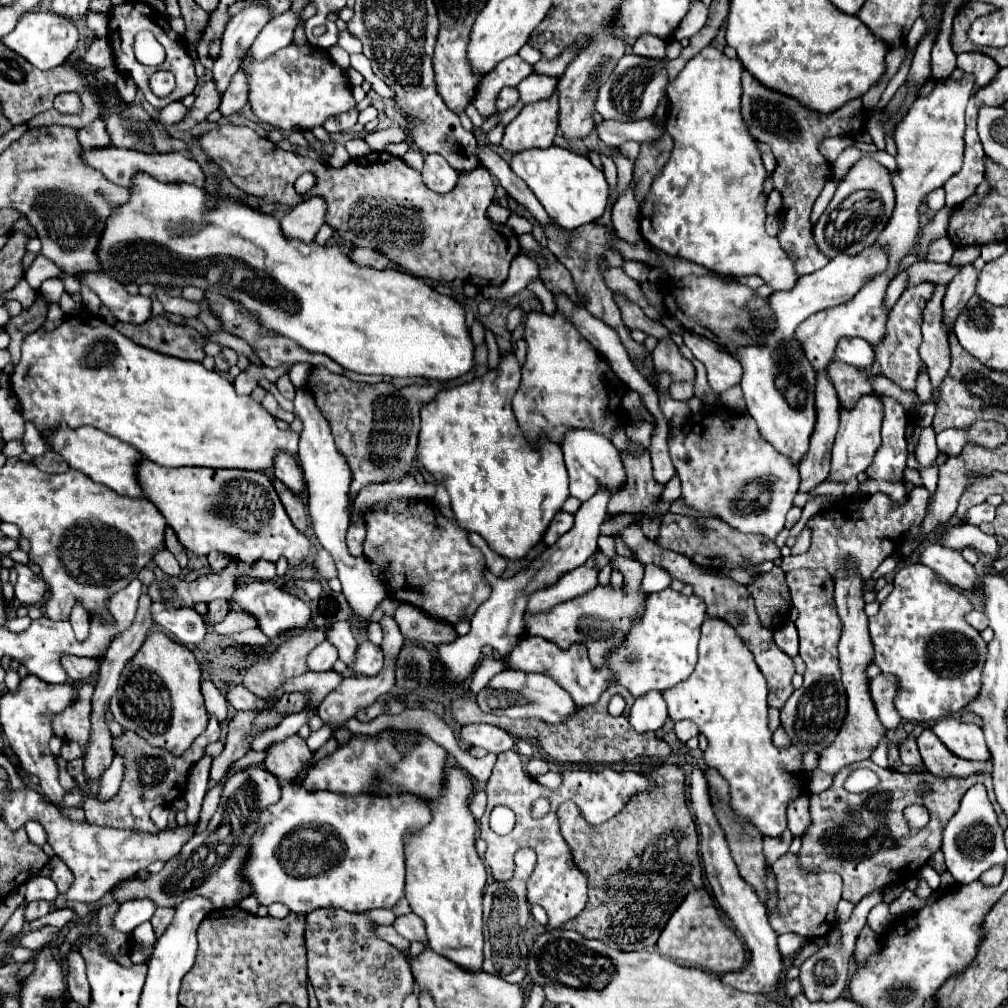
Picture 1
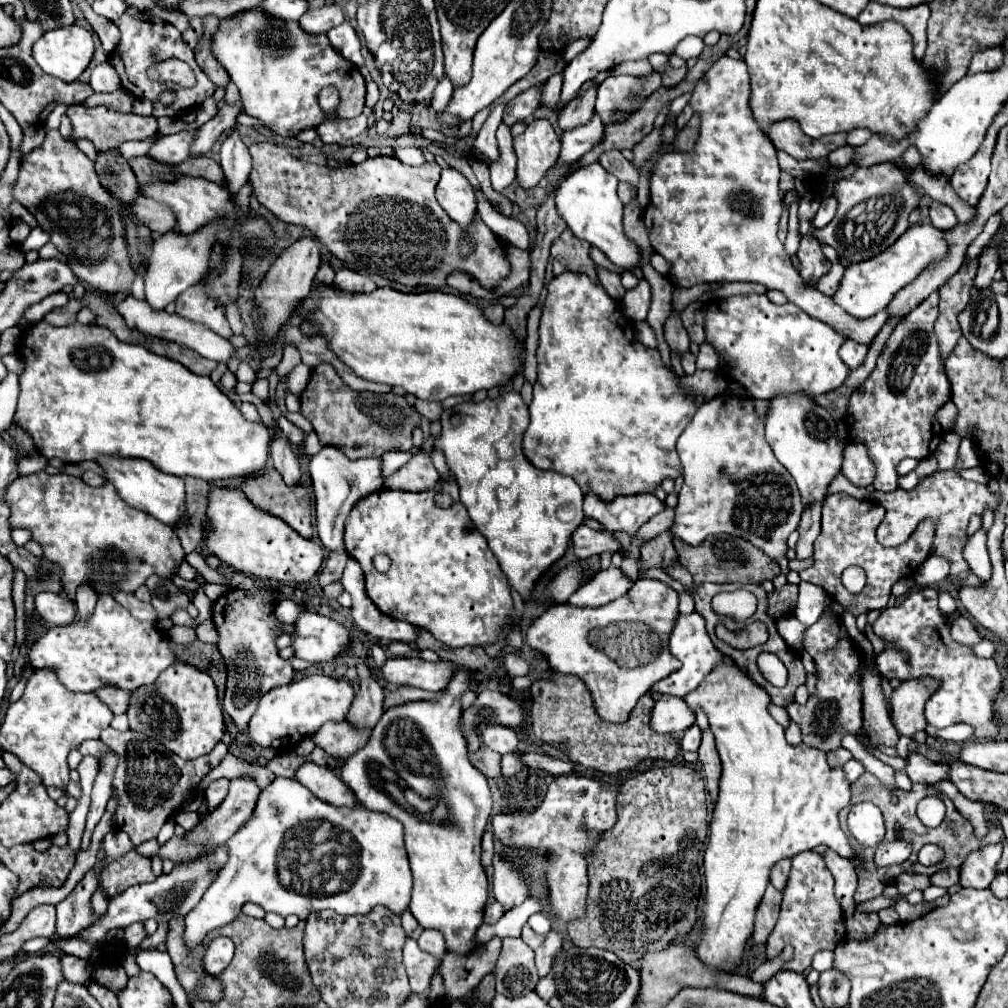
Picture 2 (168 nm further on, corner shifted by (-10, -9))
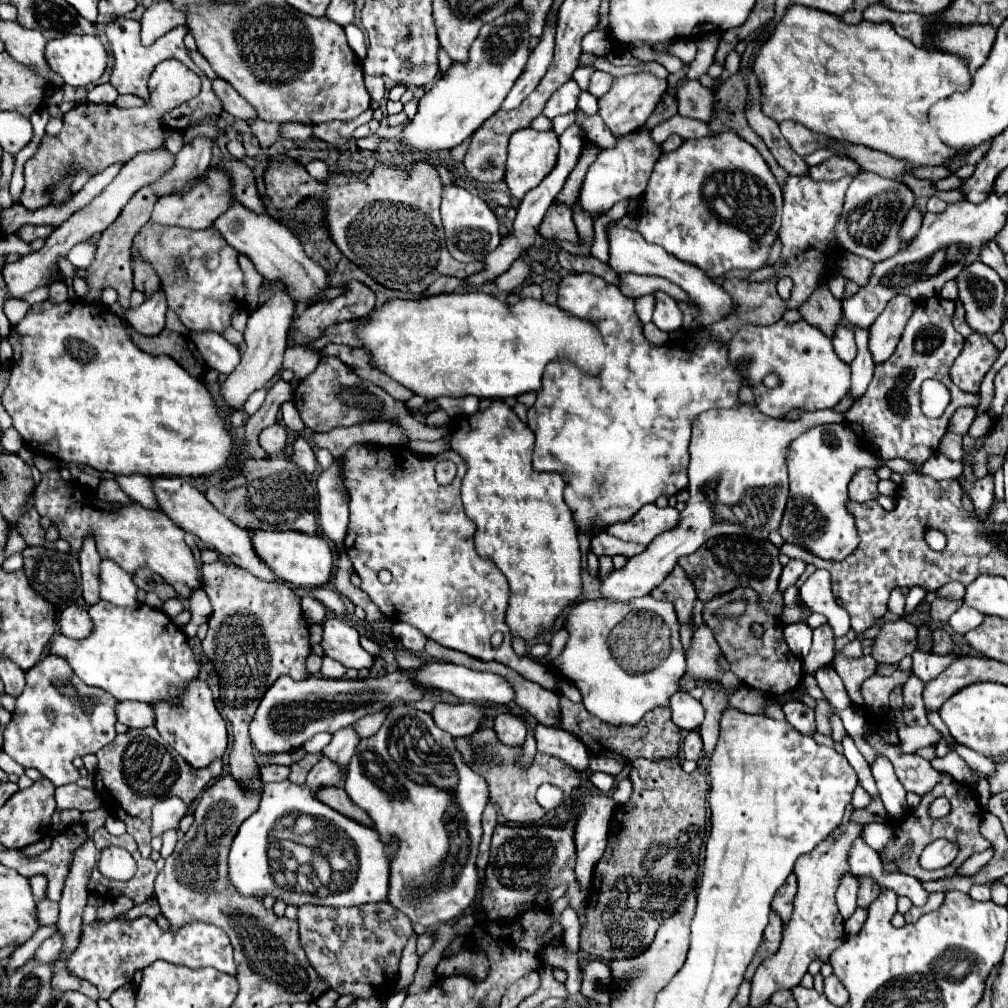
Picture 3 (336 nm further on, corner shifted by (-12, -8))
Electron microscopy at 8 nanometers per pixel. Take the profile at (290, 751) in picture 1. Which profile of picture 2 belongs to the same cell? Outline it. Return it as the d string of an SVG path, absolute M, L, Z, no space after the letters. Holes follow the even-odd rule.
M305 763L297 771L297 781L303 783L313 795L335 807L355 807L357 803L353 791L327 767Z

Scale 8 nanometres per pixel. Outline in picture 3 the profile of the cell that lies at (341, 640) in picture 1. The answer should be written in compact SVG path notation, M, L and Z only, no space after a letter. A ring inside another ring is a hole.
M353 726L341 728L339 732L333 734L333 740L323 748L323 754L329 756L331 760L337 760L345 768L349 764L349 758L355 752L359 740L361 740L361 736L357 734L357 730Z

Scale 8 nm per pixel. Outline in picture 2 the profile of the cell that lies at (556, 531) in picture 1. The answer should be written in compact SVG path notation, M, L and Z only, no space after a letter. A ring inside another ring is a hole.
M581 525L573 533L573 547L575 547L575 553L579 559L601 555L605 551L609 551L609 553L621 551L621 543L611 533L595 531L595 529L589 529L587 525Z

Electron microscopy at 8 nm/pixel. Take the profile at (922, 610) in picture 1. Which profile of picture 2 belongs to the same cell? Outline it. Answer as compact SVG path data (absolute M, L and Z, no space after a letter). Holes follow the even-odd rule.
M925 587L911 591L899 605L883 609L879 619L873 623L873 631L877 637L901 647L901 651L887 647L879 655L875 655L875 665L879 673L887 679L941 679L941 687L927 701L925 707L925 717L929 725L943 729L953 723L967 723L973 727L973 739L997 739L999 725L995 723L993 703L1001 691L1003 677L993 659L975 657L969 647L963 647L951 639L949 627L951 619L955 617L959 617L959 611L949 617L939 611L935 589Z

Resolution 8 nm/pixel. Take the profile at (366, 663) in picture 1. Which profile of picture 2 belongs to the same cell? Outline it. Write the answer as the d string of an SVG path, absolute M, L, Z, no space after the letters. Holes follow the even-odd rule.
M391 657L385 661L381 673L389 683L413 685L427 691L441 691L447 687L451 675L459 667L451 661L429 663L419 657Z

